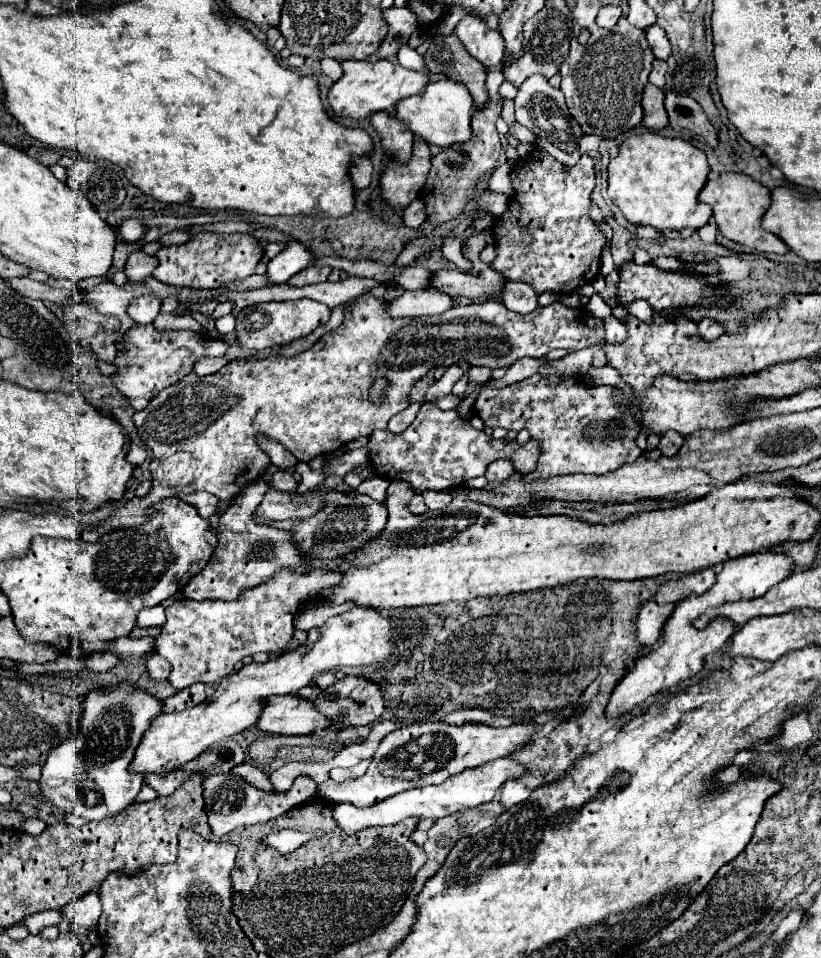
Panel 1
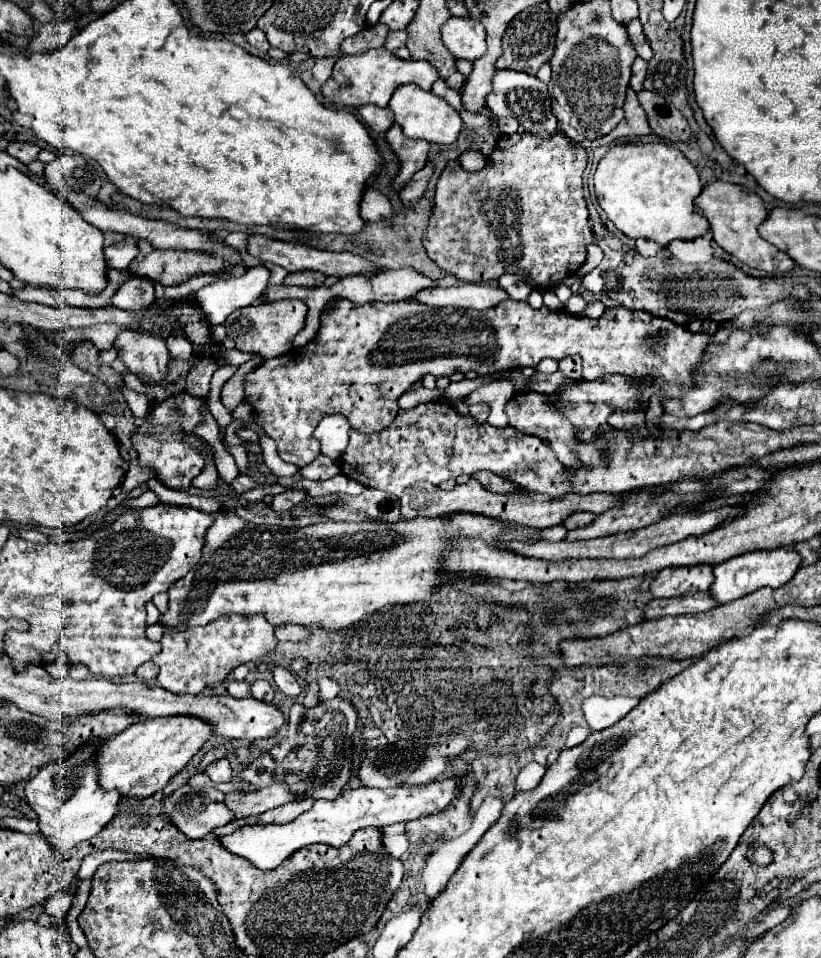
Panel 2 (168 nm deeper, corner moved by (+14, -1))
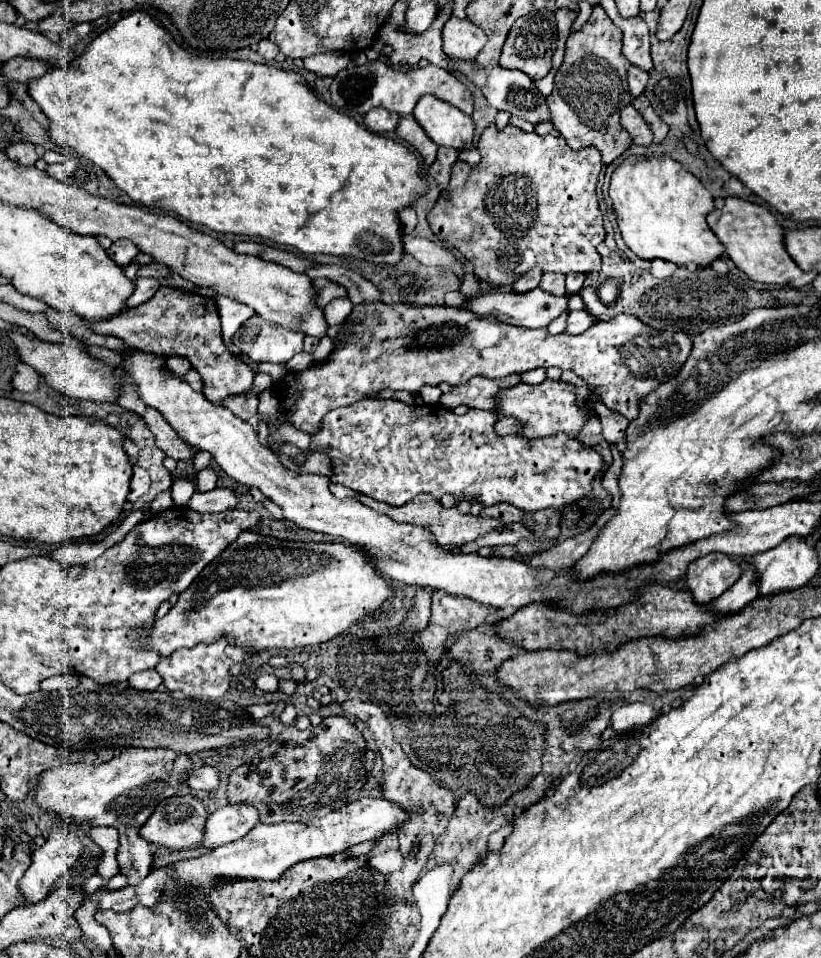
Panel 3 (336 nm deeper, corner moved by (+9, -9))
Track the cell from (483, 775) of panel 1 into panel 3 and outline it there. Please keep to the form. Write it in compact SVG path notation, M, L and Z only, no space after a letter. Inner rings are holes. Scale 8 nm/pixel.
M363 797L345 805L345 809L329 811L325 817L313 819L309 823L277 823L265 825L257 823L251 829L251 835L239 839L239 843L227 843L227 847L215 847L211 853L205 853L197 859L177 861L159 869L151 869L151 873L139 885L125 885L117 891L99 889L91 895L99 903L99 909L113 909L113 911L129 911L135 905L153 907L159 903L161 891L165 889L165 881L173 879L179 885L191 885L209 893L209 887L217 879L265 879L277 881L281 875L299 861L315 859L315 857L331 857L351 849L357 843L367 839L379 839L389 829L401 827L407 821L409 811L403 811L399 803L391 803L383 797Z

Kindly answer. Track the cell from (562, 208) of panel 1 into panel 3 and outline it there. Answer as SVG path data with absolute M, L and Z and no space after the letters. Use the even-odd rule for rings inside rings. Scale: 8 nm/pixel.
M491 125L483 131L477 149L481 153L481 163L477 167L465 163L455 163L455 167L451 167L449 187L441 193L437 205L427 215L427 221L441 241L455 247L465 261L473 265L479 281L497 287L513 285L515 279L531 267L543 267L545 273L551 271L563 275L601 271L597 245L605 239L605 229L595 189L603 161L595 147L573 151L563 137L541 137L537 133L525 133L513 125L507 125L505 131L497 131L497 127Z

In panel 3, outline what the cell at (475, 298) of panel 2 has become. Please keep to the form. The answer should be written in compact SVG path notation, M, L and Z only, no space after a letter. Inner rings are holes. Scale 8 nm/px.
M533 289L525 295L519 293L503 293L503 291L485 291L485 293L477 293L475 297L467 297L461 303L461 309L467 309L471 313L475 313L477 317L495 317L503 323L509 325L523 325L523 327L547 327L553 319L557 319L561 313L569 313L569 297L557 297L553 293L547 293L543 289Z

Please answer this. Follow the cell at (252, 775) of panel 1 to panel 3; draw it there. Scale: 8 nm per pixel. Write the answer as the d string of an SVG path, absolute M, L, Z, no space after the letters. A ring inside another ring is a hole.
M199 767L193 769L187 777L187 783L191 789L203 789L203 791L215 791L221 785L219 771L215 767Z

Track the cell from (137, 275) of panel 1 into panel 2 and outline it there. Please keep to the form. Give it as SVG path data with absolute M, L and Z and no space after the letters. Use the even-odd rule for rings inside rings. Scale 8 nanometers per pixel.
M130 237L126 241L108 245L104 249L104 259L106 259L106 263L108 263L110 269L128 269L130 261L136 255L138 255L138 247L136 247L136 241L130 239Z

